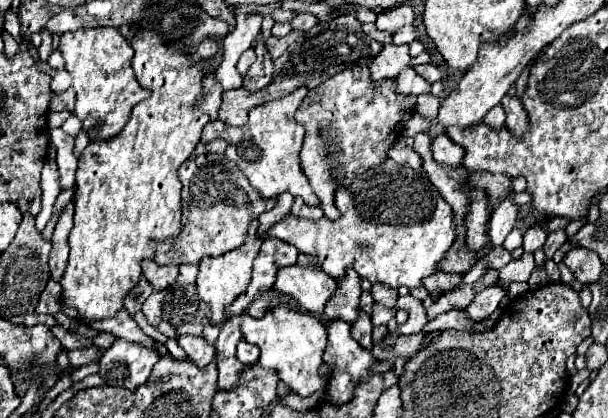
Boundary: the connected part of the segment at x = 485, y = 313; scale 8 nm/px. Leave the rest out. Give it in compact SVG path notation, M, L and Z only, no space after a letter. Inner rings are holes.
M484 288L468 304L468 308L466 308L468 316L475 321L489 317L498 308L498 302L502 296L504 296L504 290L500 290L500 288Z

